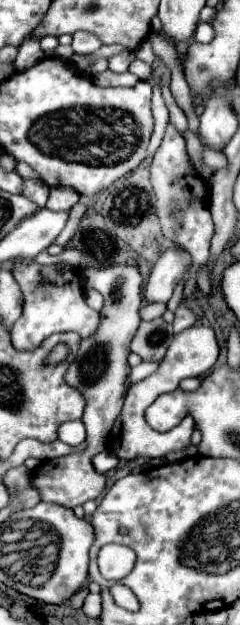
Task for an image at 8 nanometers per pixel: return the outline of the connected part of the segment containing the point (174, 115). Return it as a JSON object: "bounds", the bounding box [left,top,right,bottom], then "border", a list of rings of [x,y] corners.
{"bounds":[161,85,188,134],"border":[[[162,85],[161,92],[169,111],[169,120],[176,127],[180,134],[188,130],[188,120],[184,112],[178,107],[172,96],[169,86]]]}

